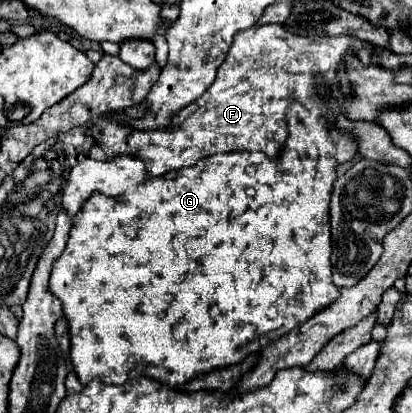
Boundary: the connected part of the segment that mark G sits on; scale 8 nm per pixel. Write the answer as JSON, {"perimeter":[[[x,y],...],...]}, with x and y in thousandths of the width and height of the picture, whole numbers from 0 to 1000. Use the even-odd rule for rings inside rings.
{"perimeter":[[[709,249],[699,264],[699,317],[704,332],[670,385],[650,385],[641,370],[597,370],[597,366],[515,375],[476,395],[476,404],[447,404],[398,429],[359,433],[320,467],[301,467],[291,477],[257,477],[228,467],[199,496],[199,511],[189,511],[184,525],[175,530],[175,554],[160,603],[131,632],[121,661],[121,705],[150,734],[155,772],[165,777],[165,801],[170,801],[170,869],[180,903],[189,908],[199,932],[214,932],[223,918],[243,918],[262,932],[301,932],[311,918],[364,913],[408,927],[413,937],[442,937],[461,927],[471,913],[485,913],[519,893],[549,893],[587,879],[607,860],[607,831],[612,831],[612,855],[636,850],[650,831],[665,831],[670,821],[689,816],[714,792],[743,782],[782,743],[796,743],[820,724],[820,695],[806,685],[801,671],[806,603],[801,603],[801,540],[796,540],[796,492],[820,404],[811,385],[816,356],[801,337],[791,293],[772,264],[748,269],[728,249]],[[597,458],[617,458],[617,477],[607,477]]]}

